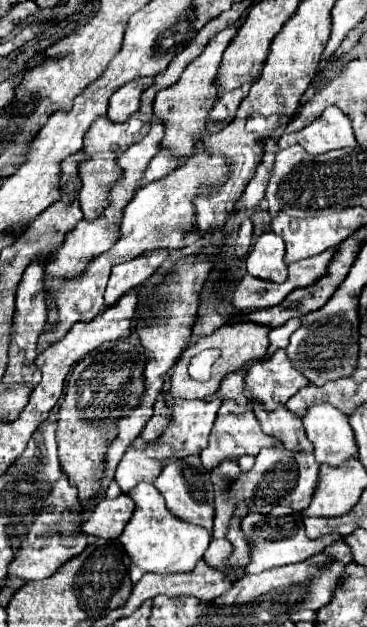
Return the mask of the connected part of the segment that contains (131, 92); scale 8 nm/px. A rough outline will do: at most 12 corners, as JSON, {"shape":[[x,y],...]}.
{"shape":[[152,78],[118,88],[108,106],[112,122],[124,122],[140,106]]}

